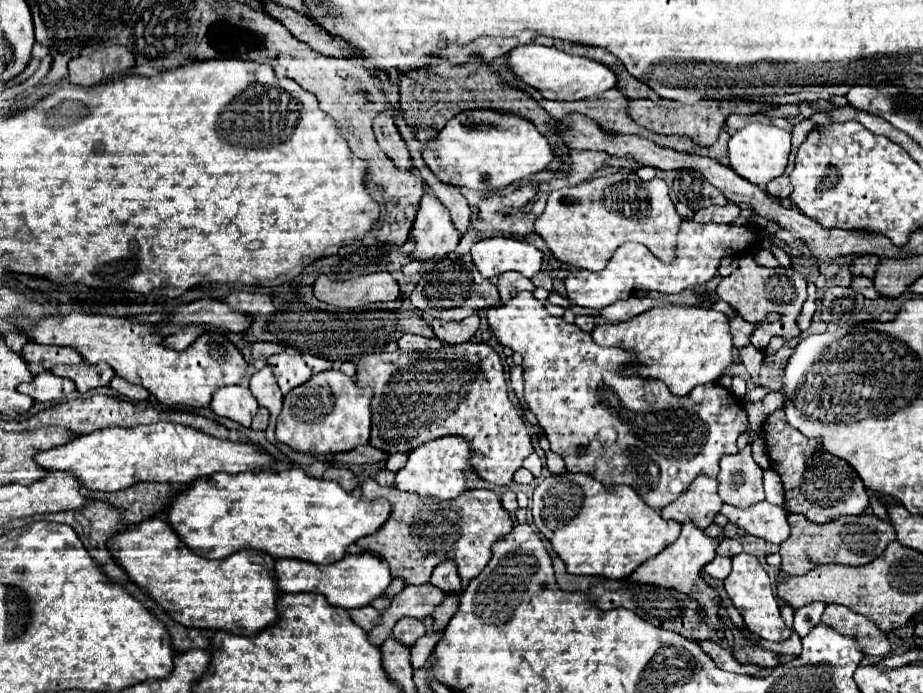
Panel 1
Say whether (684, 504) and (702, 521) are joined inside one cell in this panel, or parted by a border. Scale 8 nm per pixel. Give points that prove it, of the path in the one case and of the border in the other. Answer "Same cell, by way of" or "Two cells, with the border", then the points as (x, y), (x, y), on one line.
Same cell, by way of (693, 512)

